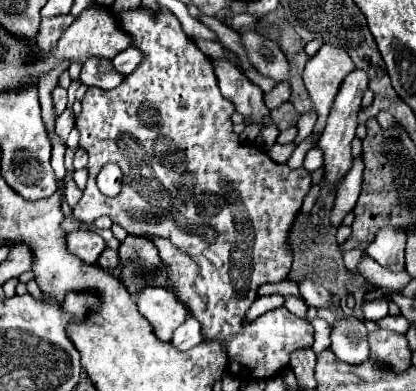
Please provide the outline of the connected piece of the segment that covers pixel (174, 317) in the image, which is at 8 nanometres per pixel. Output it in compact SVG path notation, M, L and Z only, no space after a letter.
M160 286L146 288L138 294L138 308L150 308L150 326L160 340L170 340L172 332L188 318L184 304L176 296Z

